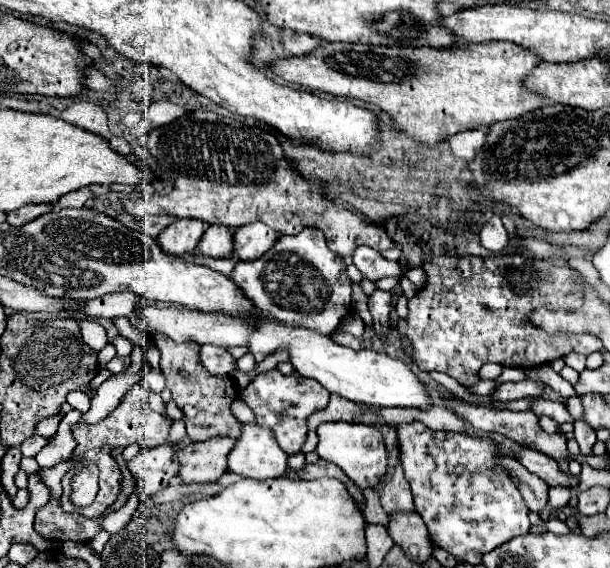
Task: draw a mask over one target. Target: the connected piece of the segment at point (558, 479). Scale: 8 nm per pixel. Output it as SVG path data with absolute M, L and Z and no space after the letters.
M521 449L517 453L511 453L515 459L519 459L523 463L523 467L527 467L531 473L539 475L549 487L555 487L555 485L561 485L561 487L573 487L575 479L567 473L563 473L557 465L555 459L539 453L539 451L533 451L533 449Z

